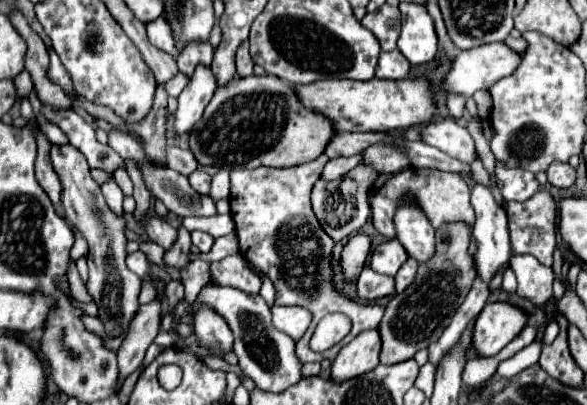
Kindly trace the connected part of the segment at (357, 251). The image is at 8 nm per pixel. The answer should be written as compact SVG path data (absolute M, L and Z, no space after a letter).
M359 233L349 239L349 243L343 247L343 253L341 253L341 263L347 277L357 277L361 273L367 261L369 249L371 249L371 241L367 235Z

